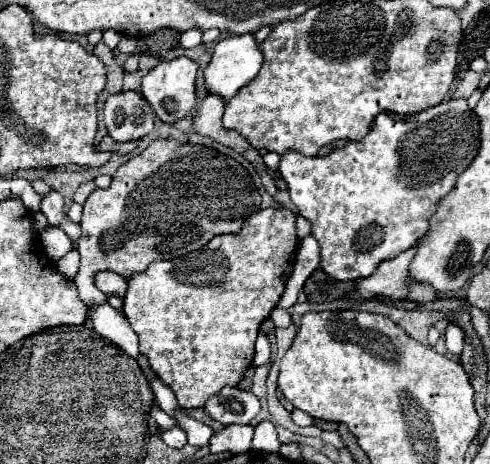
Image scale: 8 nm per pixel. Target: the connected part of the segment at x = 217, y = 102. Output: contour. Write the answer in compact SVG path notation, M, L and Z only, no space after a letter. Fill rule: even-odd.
M208 95L202 105L198 107L198 113L194 117L194 131L200 131L200 135L206 135L226 147L232 147L234 151L242 153L258 171L260 179L262 179L262 185L264 189L274 195L276 193L276 185L272 181L272 177L266 173L266 167L264 167L264 161L262 161L262 155L236 131L228 131L222 127L222 115L224 115L224 99L222 97L216 97L216 95Z

